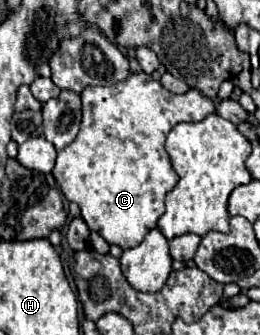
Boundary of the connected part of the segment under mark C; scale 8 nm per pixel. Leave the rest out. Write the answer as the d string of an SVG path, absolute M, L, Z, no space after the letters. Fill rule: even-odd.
M140 71L130 73L126 81L106 87L86 87L82 91L82 125L78 137L58 153L52 175L60 185L60 191L68 201L74 201L86 225L100 233L110 245L122 249L140 245L150 229L156 229L160 215L164 213L164 197L178 183L178 175L164 149L168 131L182 121L200 121L208 113L214 113L216 105L212 99L202 97L198 89L186 93L170 93L152 75Z

